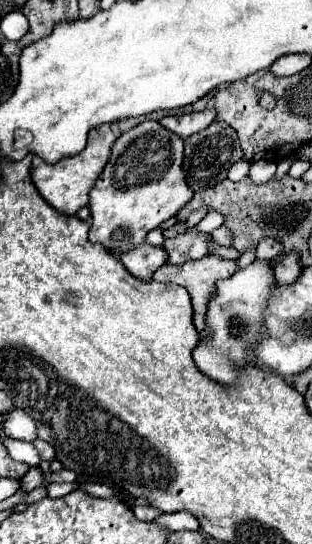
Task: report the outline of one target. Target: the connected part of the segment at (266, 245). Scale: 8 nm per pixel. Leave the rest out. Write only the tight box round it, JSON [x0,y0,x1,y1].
[257,238,282,258]

